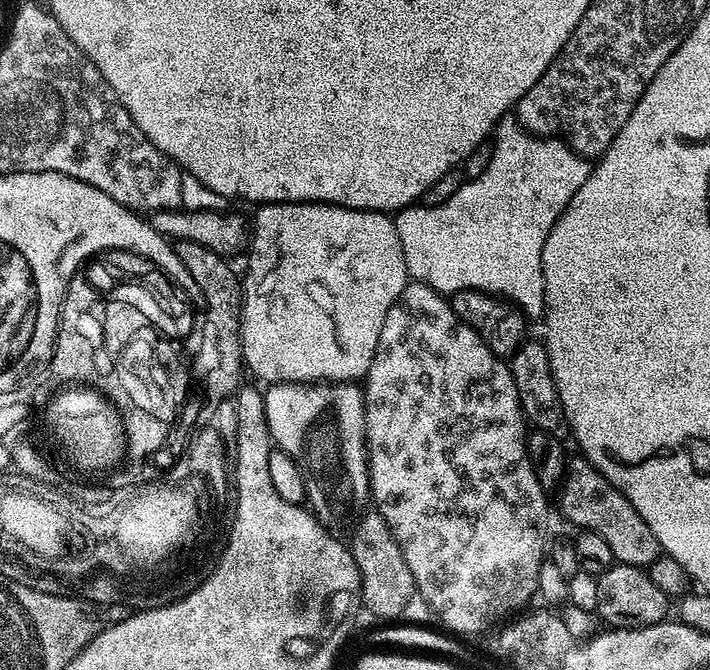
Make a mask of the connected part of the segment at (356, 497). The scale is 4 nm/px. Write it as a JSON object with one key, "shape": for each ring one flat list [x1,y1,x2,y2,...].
{"shape":[[352,382,269,383,264,405,272,443,299,466,311,511,324,522,351,521,370,500,363,391]]}

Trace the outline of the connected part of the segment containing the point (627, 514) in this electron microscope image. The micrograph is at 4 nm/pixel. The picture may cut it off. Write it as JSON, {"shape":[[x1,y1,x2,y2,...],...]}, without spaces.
{"shape":[[576,454,573,460,571,457,567,461,566,472,558,492,560,508,564,511,565,518,570,523,577,524,577,529,598,534,598,538,610,546,610,554,615,563,647,569,649,564,662,555,658,538,654,538,654,533,650,526,646,526,638,510,630,506,627,498,602,473,597,472,590,461,585,460,583,455]]}

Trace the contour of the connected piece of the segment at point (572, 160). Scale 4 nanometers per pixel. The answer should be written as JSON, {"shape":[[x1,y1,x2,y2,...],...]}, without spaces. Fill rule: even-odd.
{"shape":[[505,118,496,125,491,147,492,157,486,172,464,182,445,204,436,204,433,208,409,206,395,213,398,242,402,242,406,270,415,283,429,284,441,294,469,290,502,294,503,299,515,304,529,321,539,321,544,314,542,246,546,246,546,238,570,198,574,198,582,182,586,182,590,164,563,140,533,136,512,118]]}

